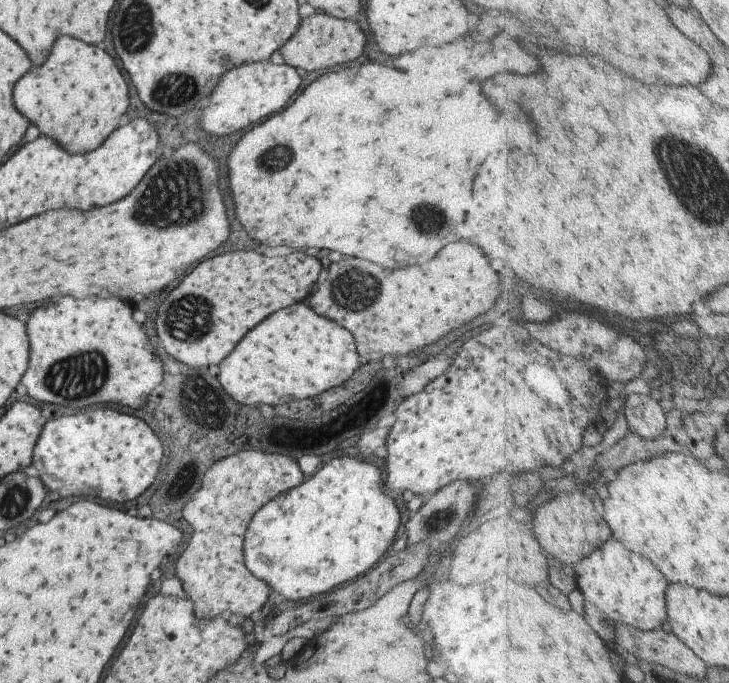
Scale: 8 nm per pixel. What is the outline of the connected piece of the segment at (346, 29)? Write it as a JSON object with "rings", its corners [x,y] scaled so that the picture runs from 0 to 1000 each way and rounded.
{"rings":[[[440,19],[413,28],[405,47],[381,70],[390,94],[418,108],[428,102],[446,102],[454,97],[476,94],[476,89],[492,83],[498,76],[501,50],[484,31],[461,28]]]}

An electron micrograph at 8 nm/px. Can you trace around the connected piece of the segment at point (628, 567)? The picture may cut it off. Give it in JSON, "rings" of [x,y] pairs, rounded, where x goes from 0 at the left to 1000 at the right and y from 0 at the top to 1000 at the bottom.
{"rings":[[[849,791],[827,796],[819,808],[797,818],[789,835],[802,878],[822,887],[835,908],[886,924],[907,919],[915,911],[915,846],[890,817],[863,808]]]}

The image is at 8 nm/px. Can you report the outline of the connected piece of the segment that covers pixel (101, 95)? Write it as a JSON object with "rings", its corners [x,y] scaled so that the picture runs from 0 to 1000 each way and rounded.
{"rings":[[[81,53],[64,88],[56,97],[45,97],[18,126],[18,155],[51,184],[53,196],[75,205],[89,223],[117,225],[163,184],[163,173],[177,155],[177,138],[166,105],[141,70],[97,53]]]}

